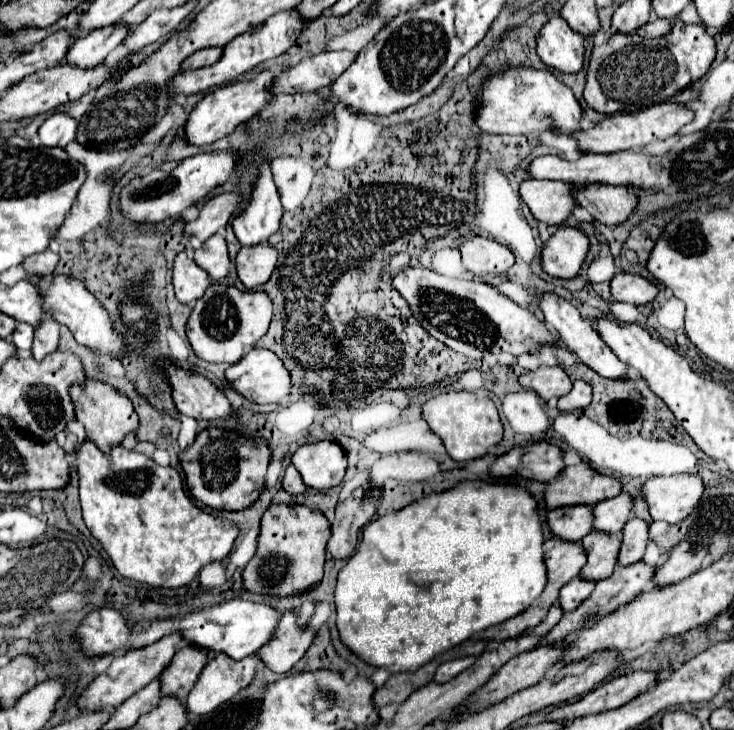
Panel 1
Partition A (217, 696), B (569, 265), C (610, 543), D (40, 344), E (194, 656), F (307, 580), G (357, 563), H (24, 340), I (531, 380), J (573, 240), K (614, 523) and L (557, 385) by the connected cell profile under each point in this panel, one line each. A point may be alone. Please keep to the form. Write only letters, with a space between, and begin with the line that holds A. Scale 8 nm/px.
A
B J
C
D
E
F
G
H
I L
K

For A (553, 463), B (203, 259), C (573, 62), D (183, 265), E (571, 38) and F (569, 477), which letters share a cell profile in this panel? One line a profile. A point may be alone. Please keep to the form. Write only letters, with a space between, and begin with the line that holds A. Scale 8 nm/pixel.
A
B
C E
D
F

